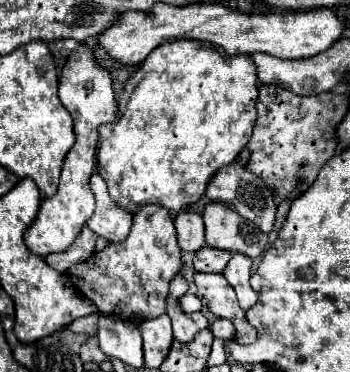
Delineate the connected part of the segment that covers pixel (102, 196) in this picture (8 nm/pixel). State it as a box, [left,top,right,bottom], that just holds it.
[88,174,132,242]

